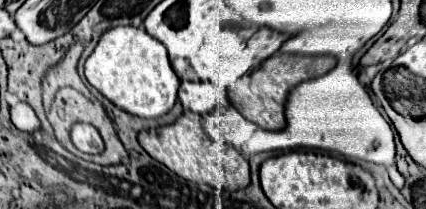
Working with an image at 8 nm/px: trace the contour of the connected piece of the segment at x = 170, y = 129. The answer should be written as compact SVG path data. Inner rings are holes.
M183 111L183 115L171 123L163 125L159 129L145 129L139 133L139 145L159 163L175 171L179 177L189 181L199 181L201 177L207 185L213 185L215 189L235 191L249 185L249 163L247 159L227 143L215 143L205 133L203 119L191 111Z

